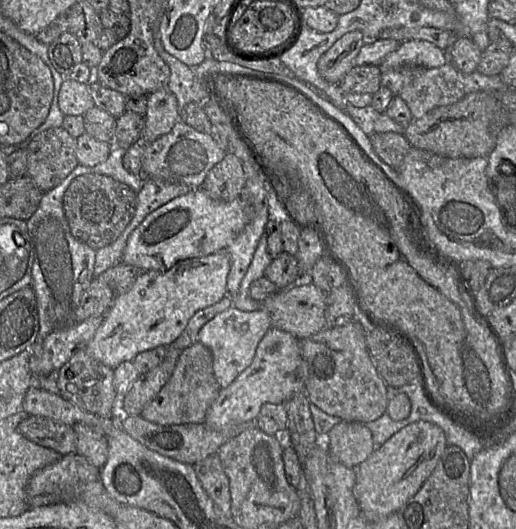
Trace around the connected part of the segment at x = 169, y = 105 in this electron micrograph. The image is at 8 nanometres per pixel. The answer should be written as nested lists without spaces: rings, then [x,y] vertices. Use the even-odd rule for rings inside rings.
[[[163,88],[147,96],[147,111],[141,143],[148,144],[168,134],[180,120],[179,107],[175,95]]]

